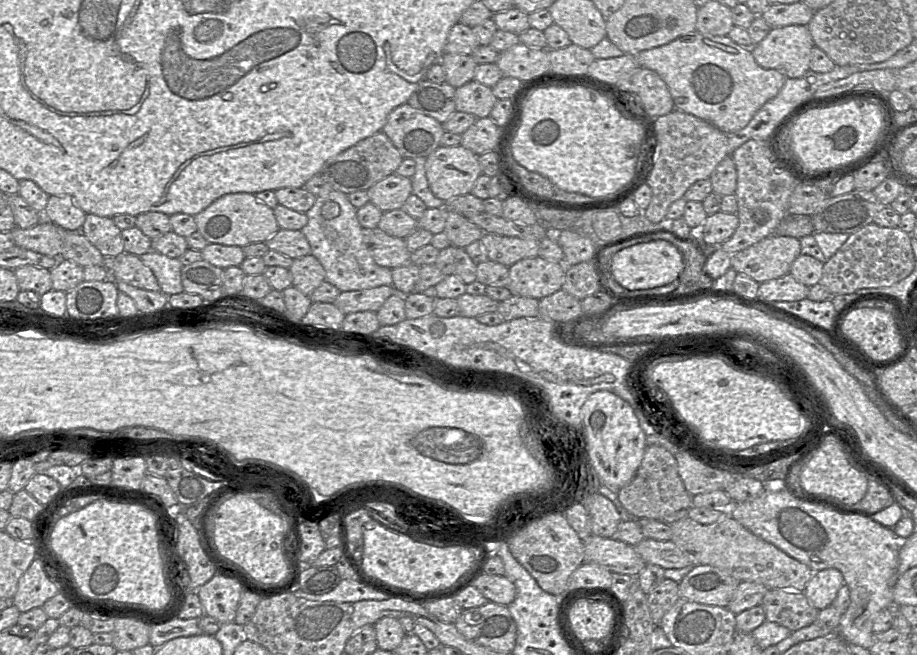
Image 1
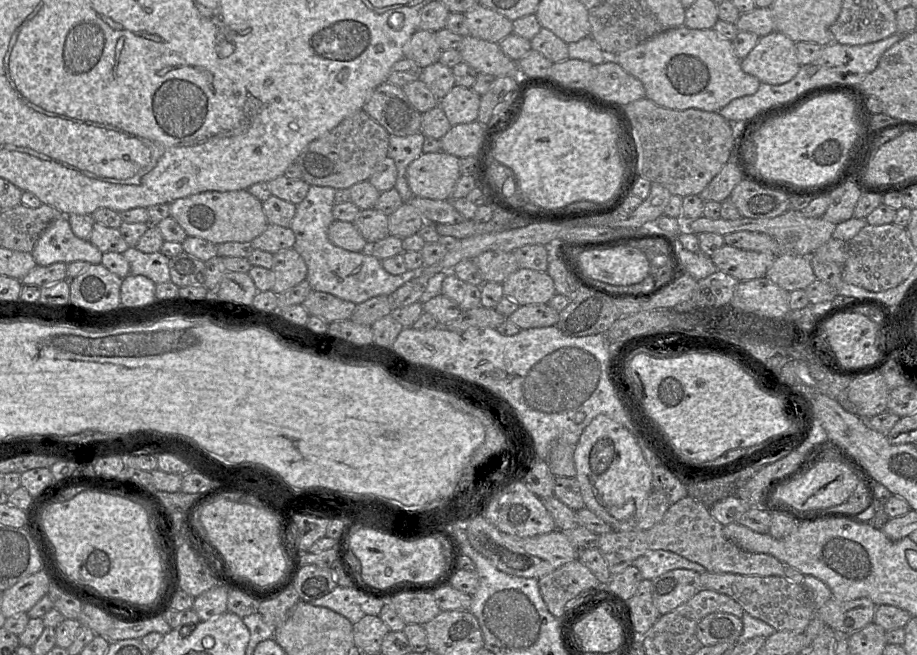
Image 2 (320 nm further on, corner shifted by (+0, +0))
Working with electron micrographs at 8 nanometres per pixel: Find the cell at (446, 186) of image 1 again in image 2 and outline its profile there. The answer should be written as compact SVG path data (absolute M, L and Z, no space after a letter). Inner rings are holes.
M444 151L422 153L406 171L413 196L433 200L451 199L460 176L459 158Z

